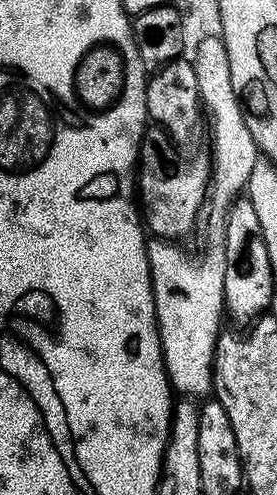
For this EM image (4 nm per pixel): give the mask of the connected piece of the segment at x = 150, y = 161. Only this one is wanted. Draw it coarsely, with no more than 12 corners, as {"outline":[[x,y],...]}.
{"outline":[[162,127],[139,142],[137,199],[152,236],[196,226],[211,168],[179,163]]}

